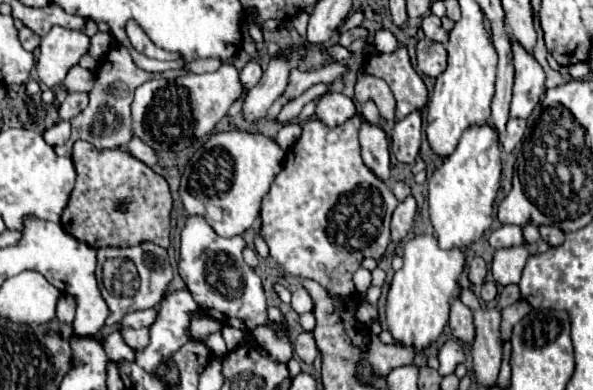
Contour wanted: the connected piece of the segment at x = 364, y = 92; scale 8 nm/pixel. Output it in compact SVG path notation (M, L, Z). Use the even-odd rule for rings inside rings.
M358 73L356 99L360 103L372 99L378 105L380 115L388 121L392 121L394 115L396 115L396 99L392 97L392 91L388 89L388 83L378 79L378 77L368 77L368 73Z

